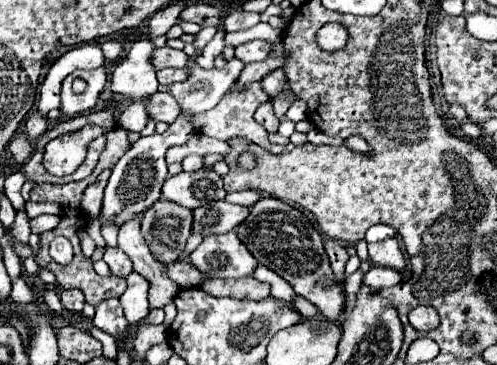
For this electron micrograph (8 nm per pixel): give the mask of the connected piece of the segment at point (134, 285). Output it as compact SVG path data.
M136 272L126 276L126 282L128 282L128 288L120 296L120 302L122 302L122 308L124 308L126 320L130 324L134 324L134 322L140 322L150 310L150 306L148 306L148 288L150 286Z

